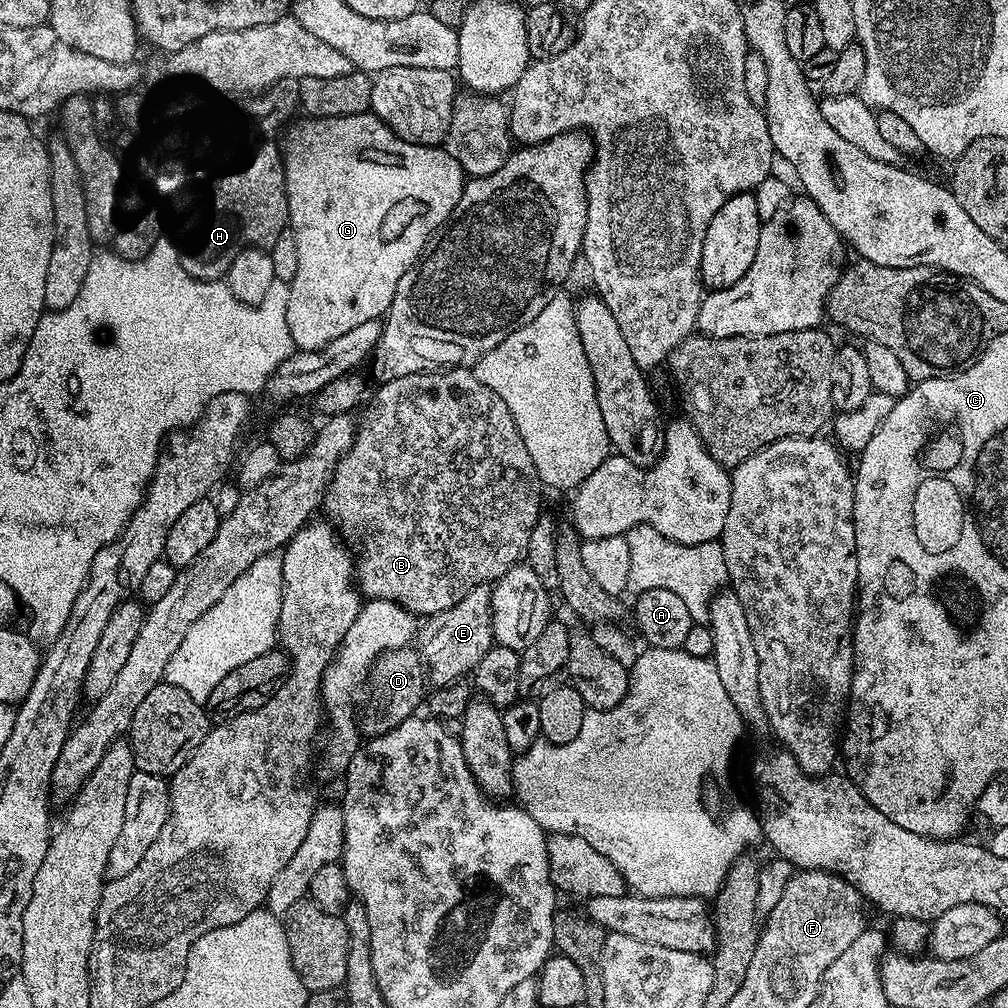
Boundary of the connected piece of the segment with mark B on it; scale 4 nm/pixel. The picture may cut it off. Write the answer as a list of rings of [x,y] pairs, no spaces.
[[[467,367],[425,370],[383,381],[379,387],[368,413],[364,416],[364,421],[362,419],[359,421],[352,449],[340,459],[334,470],[332,481],[324,492],[322,512],[329,516],[325,517],[345,541],[360,540],[360,558],[358,554],[354,564],[354,580],[361,597],[368,600],[389,600],[400,604],[417,618],[437,616],[442,610],[450,610],[450,606],[462,602],[462,598],[466,598],[470,590],[483,584],[491,585],[499,580],[502,574],[510,571],[515,564],[525,559],[530,534],[542,515],[540,476],[530,458],[530,450],[526,450],[526,442],[522,442],[522,434],[518,434],[518,426],[506,402],[502,402],[502,398],[498,398],[498,394],[494,394],[490,386],[482,386],[475,371]]]

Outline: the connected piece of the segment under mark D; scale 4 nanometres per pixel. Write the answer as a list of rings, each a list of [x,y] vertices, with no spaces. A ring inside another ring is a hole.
[[[415,647],[399,648],[381,654],[372,666],[366,685],[366,695],[363,697],[364,704],[362,700],[362,707],[358,712],[358,727],[361,737],[381,736],[394,730],[394,726],[412,719],[417,715],[419,708],[416,707],[419,704],[421,707],[425,703],[424,687],[429,687],[429,684],[424,659],[420,657],[419,651]]]

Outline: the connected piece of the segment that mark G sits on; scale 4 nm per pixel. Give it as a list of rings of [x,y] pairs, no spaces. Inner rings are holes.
[[[371,114],[308,118],[305,121],[305,124],[298,125],[289,134],[288,145],[285,143],[282,148],[288,190],[288,223],[291,231],[296,233],[299,260],[298,274],[290,281],[288,289],[287,322],[293,345],[299,351],[315,354],[330,342],[342,338],[346,330],[354,330],[354,326],[362,326],[362,322],[380,320],[387,313],[398,290],[398,282],[402,282],[404,275],[412,271],[417,261],[425,255],[430,241],[449,223],[450,217],[455,213],[460,195],[464,193],[466,173],[459,159],[443,152],[443,147],[411,144],[409,140],[403,140],[398,134],[394,134],[394,130],[390,130],[378,117]]]

